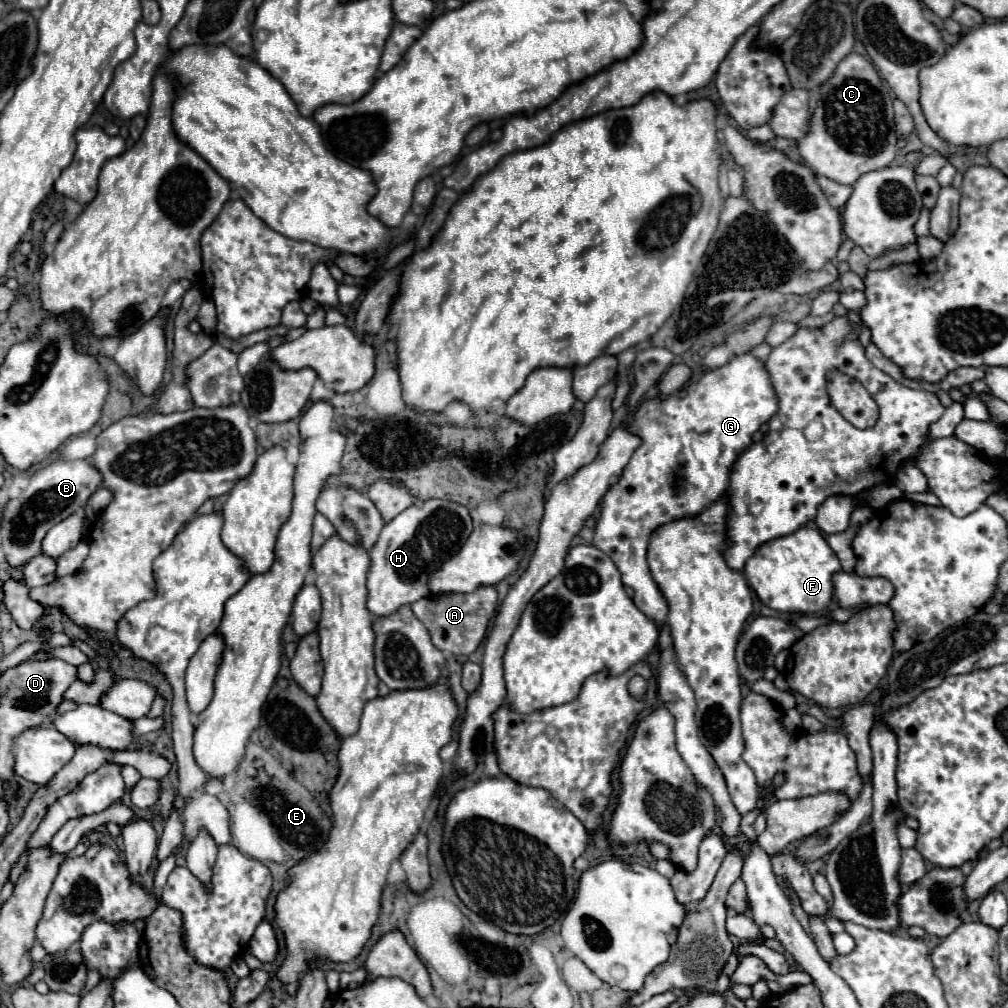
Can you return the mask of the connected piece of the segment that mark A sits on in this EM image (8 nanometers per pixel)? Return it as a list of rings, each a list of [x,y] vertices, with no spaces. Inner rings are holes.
[[[483,586],[471,594],[433,594],[411,604],[411,610],[427,626],[431,640],[439,650],[469,656],[485,640],[487,626],[497,610],[497,600],[495,586]]]

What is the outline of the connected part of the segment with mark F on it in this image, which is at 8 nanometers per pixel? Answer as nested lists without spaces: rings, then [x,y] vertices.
[[[799,528],[797,532],[783,536],[783,538],[775,538],[769,540],[765,544],[761,544],[755,554],[747,560],[745,564],[745,578],[749,580],[749,584],[753,586],[753,590],[757,592],[759,600],[763,604],[767,604],[769,608],[777,610],[777,612],[797,612],[797,614],[813,614],[813,612],[821,612],[825,610],[831,600],[833,600],[833,574],[841,570],[841,564],[835,556],[835,552],[829,548],[825,536],[815,530],[815,528]]]

